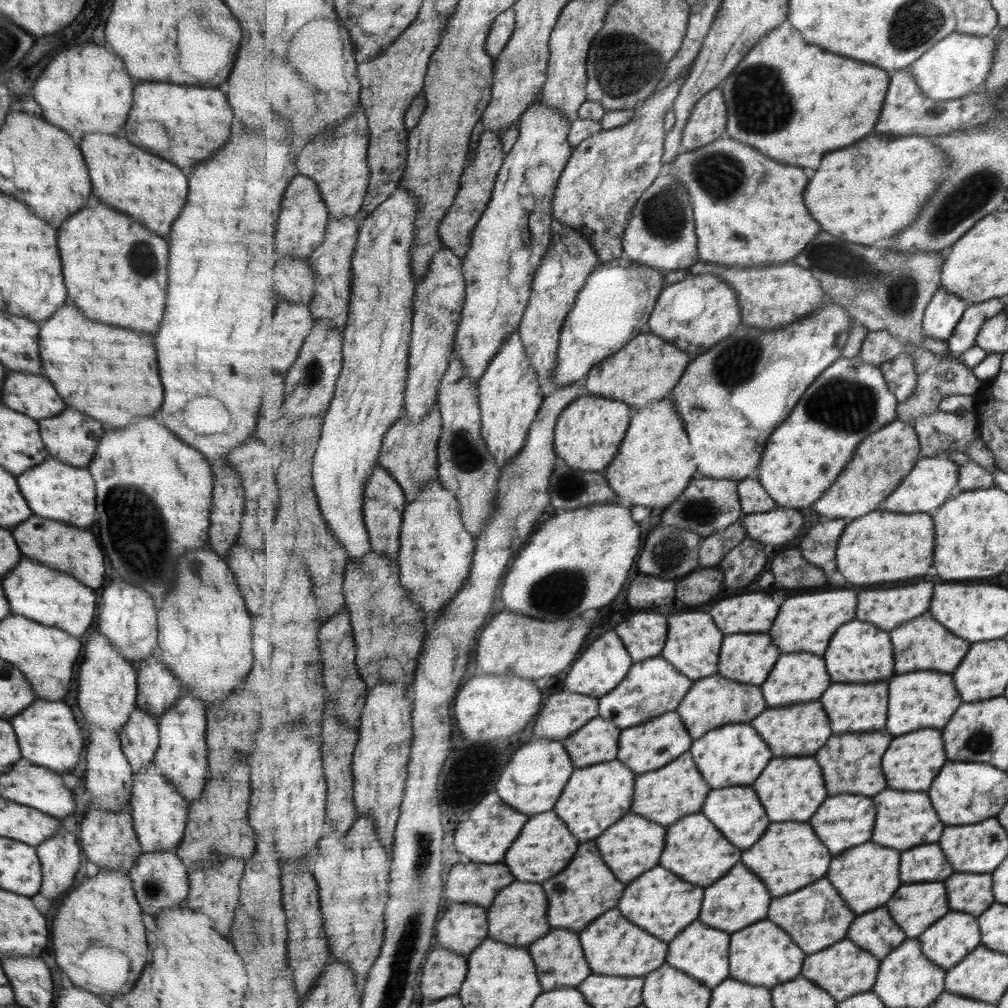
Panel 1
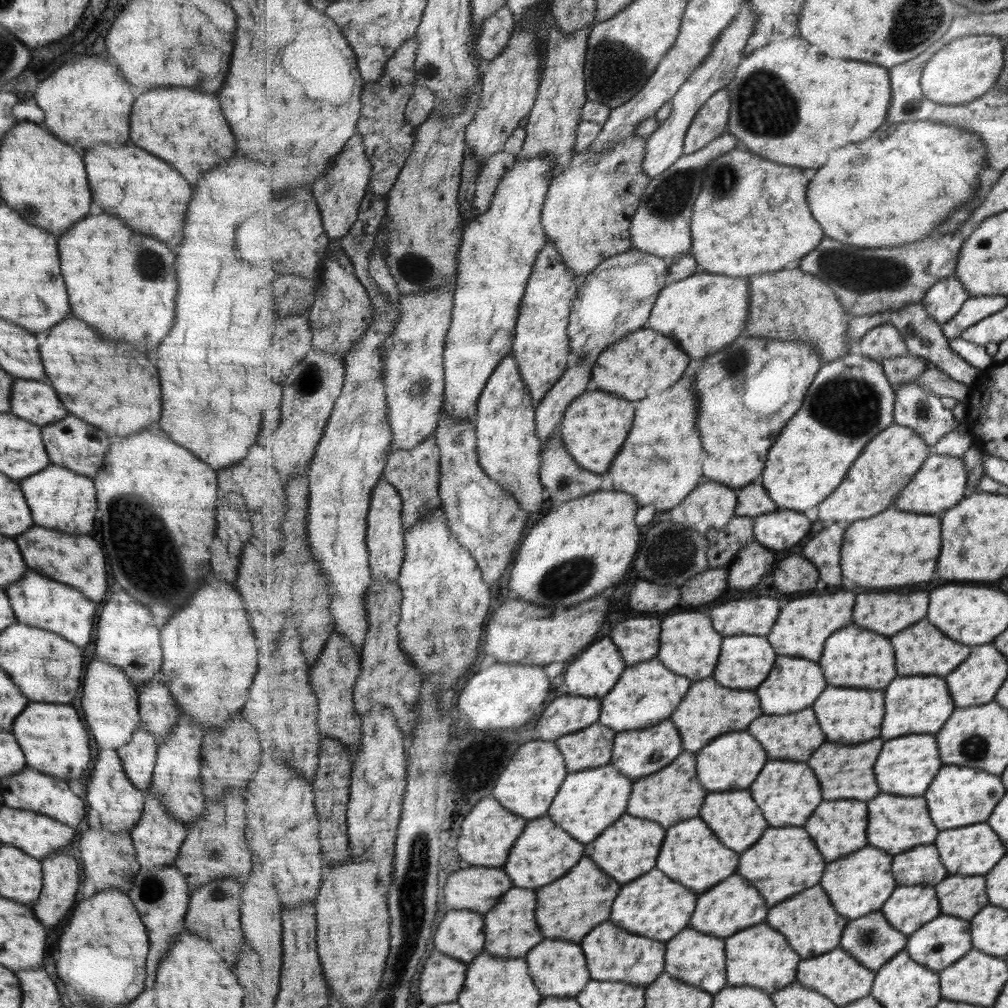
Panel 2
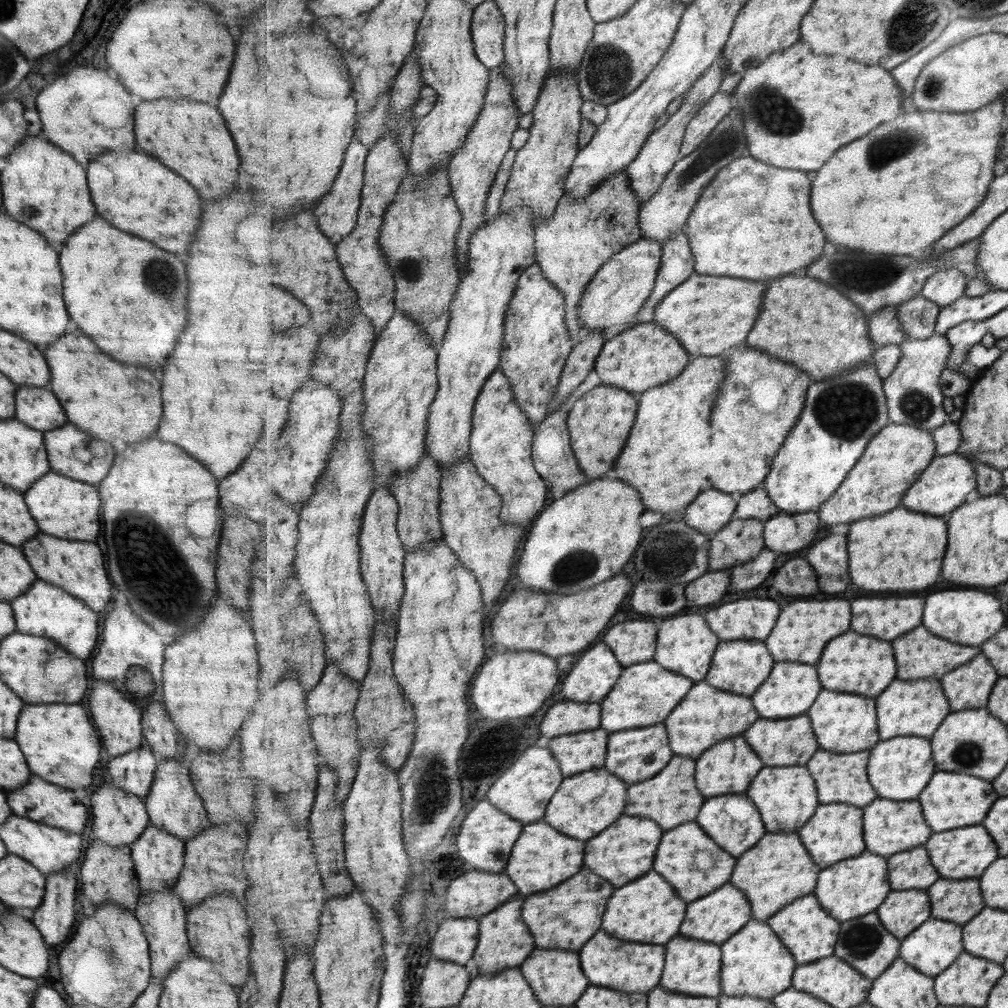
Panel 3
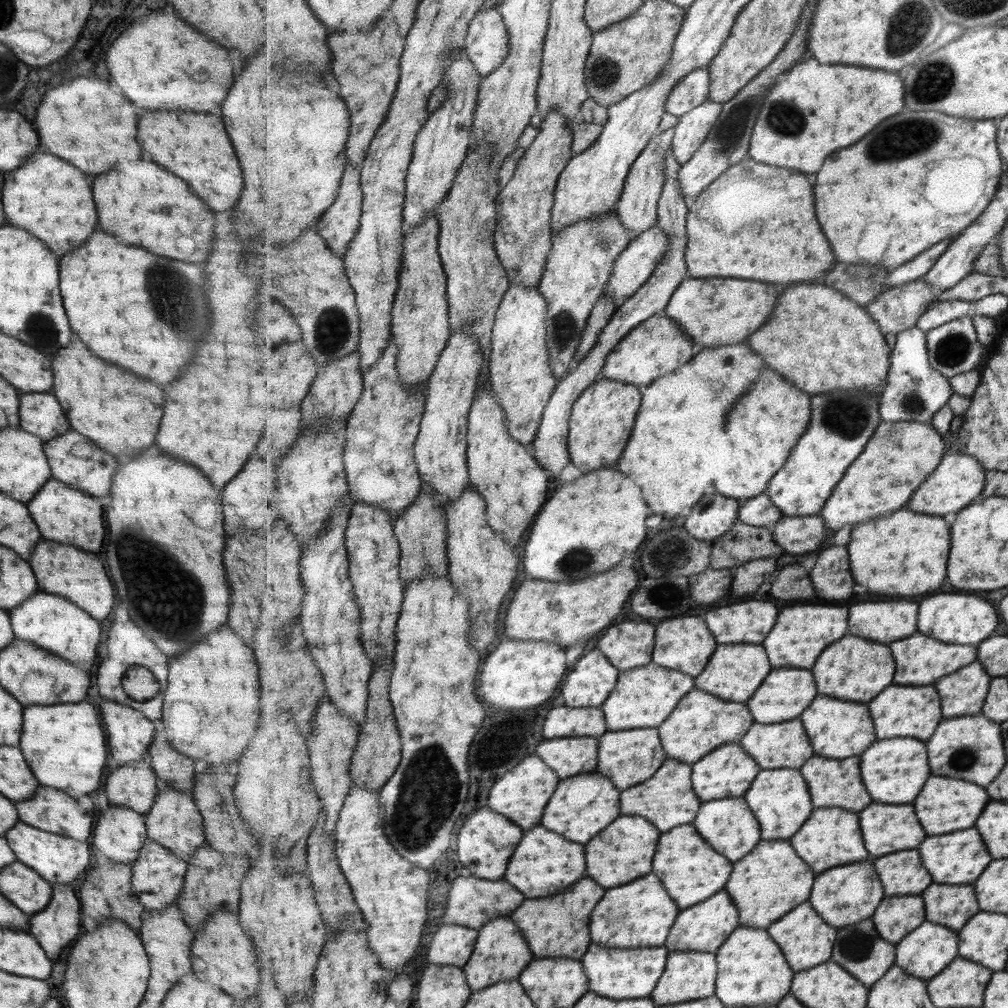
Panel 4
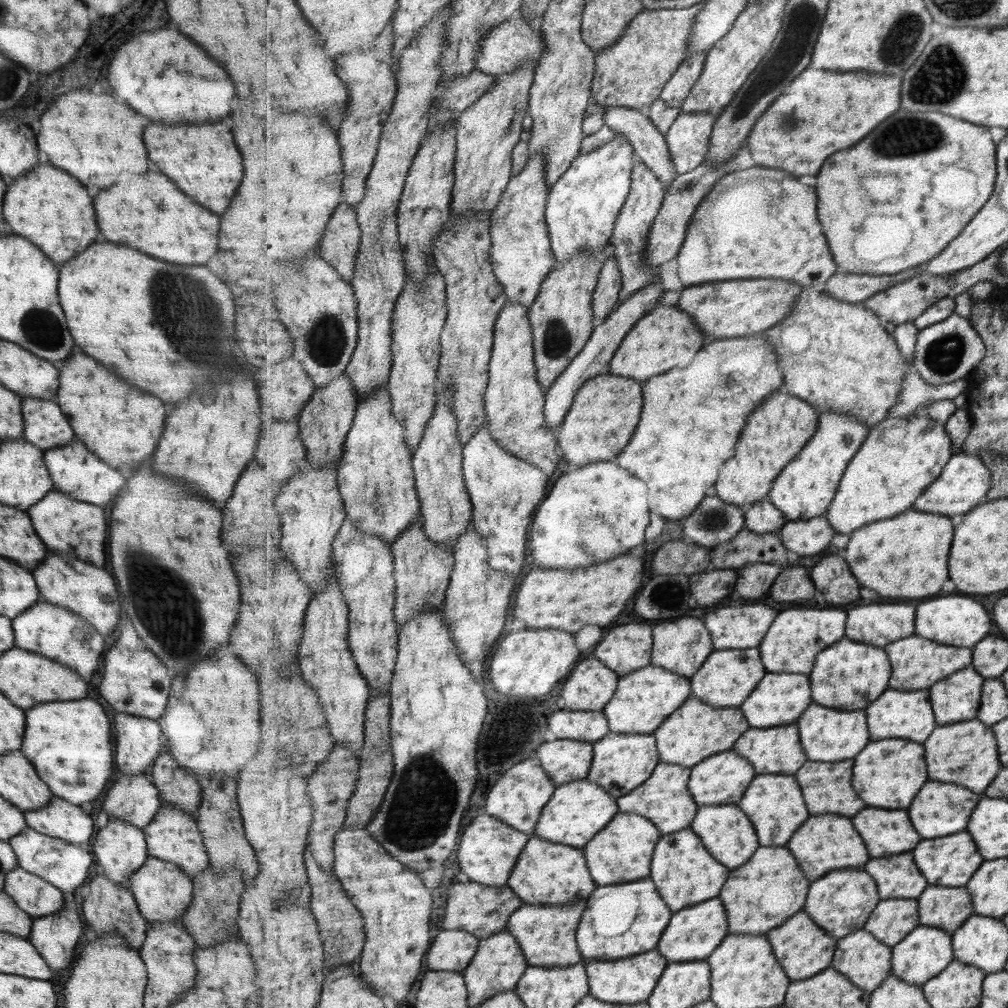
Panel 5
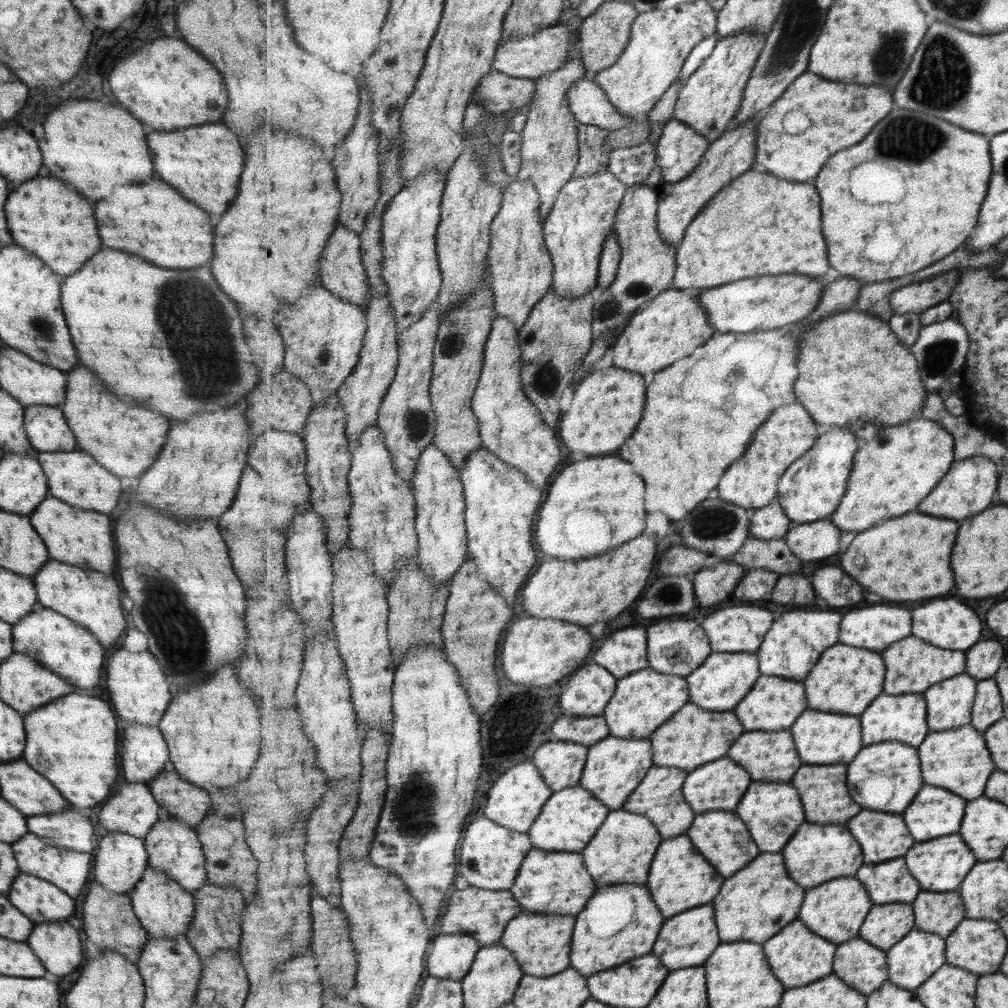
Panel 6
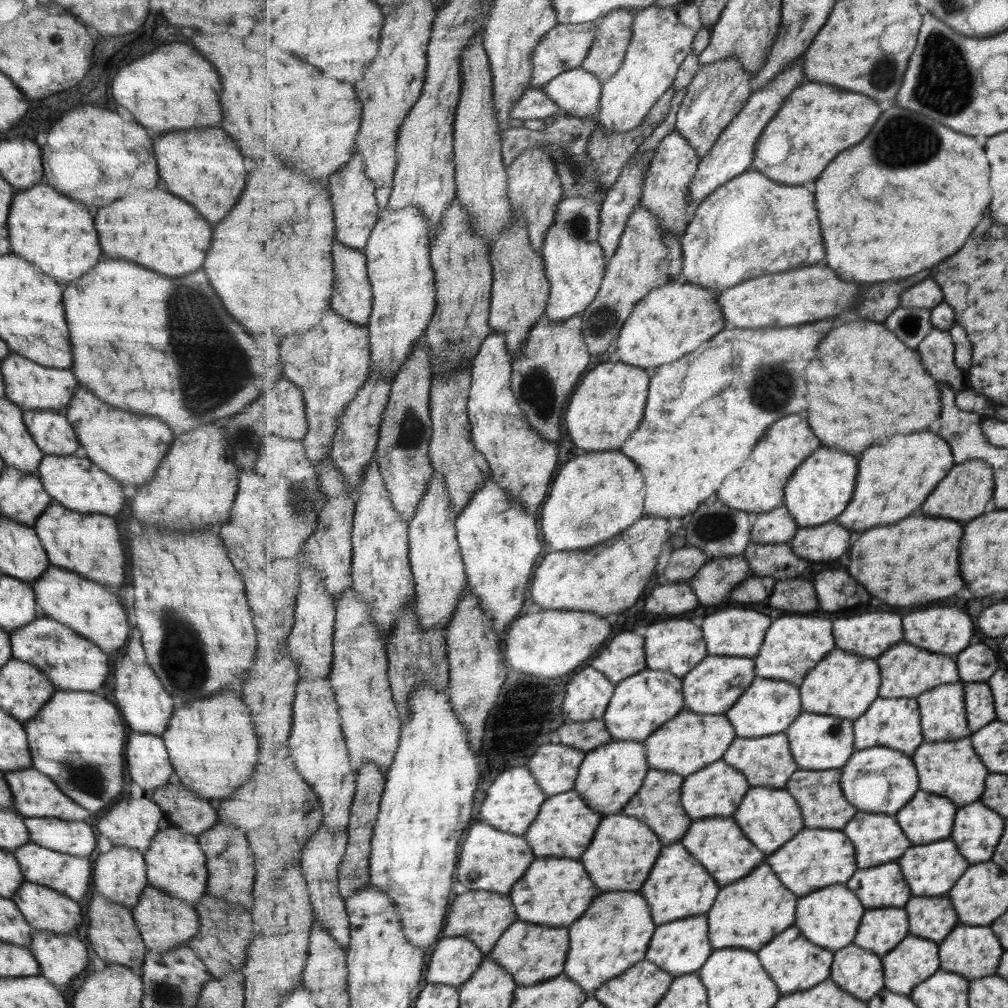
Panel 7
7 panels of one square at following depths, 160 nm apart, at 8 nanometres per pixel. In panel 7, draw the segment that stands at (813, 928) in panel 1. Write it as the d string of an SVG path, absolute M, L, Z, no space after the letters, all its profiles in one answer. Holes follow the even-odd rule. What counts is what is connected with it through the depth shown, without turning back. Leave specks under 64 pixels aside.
M791 926L789 930L785 930L785 934L779 934L758 954L761 962L765 964L765 970L769 970L773 978L777 978L777 986L781 986L782 995L812 989L832 976L835 952L816 946L799 930L798 926Z

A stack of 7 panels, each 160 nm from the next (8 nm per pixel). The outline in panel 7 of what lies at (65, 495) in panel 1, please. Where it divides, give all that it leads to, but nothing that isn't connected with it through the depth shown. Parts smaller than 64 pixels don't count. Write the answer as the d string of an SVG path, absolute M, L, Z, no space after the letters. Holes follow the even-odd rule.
M51 502L37 518L33 530L53 566L73 570L115 595L119 595L119 588L129 582L129 578L125 580L125 552L113 518L101 514L75 514Z

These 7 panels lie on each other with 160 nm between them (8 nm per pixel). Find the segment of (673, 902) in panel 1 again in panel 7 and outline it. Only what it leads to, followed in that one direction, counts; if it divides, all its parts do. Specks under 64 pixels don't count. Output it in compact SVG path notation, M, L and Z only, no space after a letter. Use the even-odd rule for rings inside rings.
M623 890L601 894L583 914L583 918L569 927L570 952L564 974L582 986L588 996L593 997L598 988L646 959L649 942L652 942L657 930L655 924L651 908L645 896L641 896L639 892Z

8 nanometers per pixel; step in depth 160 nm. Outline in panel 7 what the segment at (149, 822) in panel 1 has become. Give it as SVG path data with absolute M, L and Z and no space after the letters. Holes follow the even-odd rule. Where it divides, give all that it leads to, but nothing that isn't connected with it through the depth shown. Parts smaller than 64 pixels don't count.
M146 884L137 904L130 909L130 913L148 952L165 953L180 945L185 945L190 938L195 936L200 927L193 906L171 898L168 894L151 887L149 884Z

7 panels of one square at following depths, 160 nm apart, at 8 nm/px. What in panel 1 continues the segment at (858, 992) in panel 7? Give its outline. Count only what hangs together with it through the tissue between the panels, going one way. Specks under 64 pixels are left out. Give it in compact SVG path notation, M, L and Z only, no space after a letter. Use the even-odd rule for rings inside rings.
M879 908L858 916L852 922L848 938L881 961L907 940L908 934L897 924L888 908Z

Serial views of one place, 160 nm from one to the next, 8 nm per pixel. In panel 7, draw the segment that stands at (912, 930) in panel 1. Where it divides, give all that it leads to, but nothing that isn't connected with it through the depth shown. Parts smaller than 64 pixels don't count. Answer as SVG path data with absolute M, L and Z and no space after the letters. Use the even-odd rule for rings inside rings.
M904 907L867 908L854 944L883 958L909 934L909 915Z

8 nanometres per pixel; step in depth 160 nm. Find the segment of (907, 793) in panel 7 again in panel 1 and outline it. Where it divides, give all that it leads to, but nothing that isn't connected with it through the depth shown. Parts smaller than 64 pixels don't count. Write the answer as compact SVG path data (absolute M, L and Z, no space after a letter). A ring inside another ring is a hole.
M917 730L913 734L905 734L893 740L885 754L885 774L889 774L889 788L895 790L929 790L937 774L947 762L943 730Z

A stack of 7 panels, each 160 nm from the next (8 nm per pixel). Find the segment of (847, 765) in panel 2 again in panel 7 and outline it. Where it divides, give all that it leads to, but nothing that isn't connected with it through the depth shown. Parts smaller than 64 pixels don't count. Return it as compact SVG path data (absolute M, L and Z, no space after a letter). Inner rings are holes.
M798 770L792 774L787 790L801 802L807 828L835 828L843 830L851 818L857 814L857 808L847 802L841 790L841 770Z

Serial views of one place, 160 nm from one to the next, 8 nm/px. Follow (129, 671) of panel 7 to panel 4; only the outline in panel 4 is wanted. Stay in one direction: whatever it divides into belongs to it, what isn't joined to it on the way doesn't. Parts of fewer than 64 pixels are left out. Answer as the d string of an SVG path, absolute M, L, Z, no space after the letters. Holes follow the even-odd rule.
M131 622L113 624L109 628L109 632L107 632L107 656L105 656L105 660L101 660L97 676L95 676L95 682L97 682L97 688L99 688L99 696L117 704L129 705L133 710L140 712L147 720L160 719L163 695L167 686L167 668L169 664L169 660L163 656L163 653L154 645L154 642L149 640L141 630L137 630ZM132 666L142 666L149 670L159 685L159 690L155 693L155 696L149 700L144 700L142 703L131 701L122 690L121 679L124 671L129 670Z

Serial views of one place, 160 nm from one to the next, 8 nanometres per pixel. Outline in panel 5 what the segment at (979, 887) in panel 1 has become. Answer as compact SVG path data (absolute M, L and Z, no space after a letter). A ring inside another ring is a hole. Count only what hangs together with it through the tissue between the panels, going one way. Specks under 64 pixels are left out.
M929 886L919 898L920 924L933 926L954 935L976 909L967 888Z

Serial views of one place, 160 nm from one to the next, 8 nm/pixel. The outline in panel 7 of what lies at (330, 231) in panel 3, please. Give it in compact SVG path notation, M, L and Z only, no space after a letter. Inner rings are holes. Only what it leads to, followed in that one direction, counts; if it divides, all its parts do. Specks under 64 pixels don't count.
M336 241L332 255L336 274L331 301L332 310L337 311L337 314L343 314L351 322L366 326L372 317L374 305L374 292L369 278L366 253Z

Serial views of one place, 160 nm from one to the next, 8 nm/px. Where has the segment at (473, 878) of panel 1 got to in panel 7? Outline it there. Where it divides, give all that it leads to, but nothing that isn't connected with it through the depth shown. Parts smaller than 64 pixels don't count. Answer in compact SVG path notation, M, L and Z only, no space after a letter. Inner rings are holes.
M469 890L467 894L461 894L455 898L453 910L449 912L449 922L445 926L445 936L472 939L487 956L496 949L497 941L502 937L501 934L513 922L517 922L517 914L511 898L497 892L487 892L487 890Z

